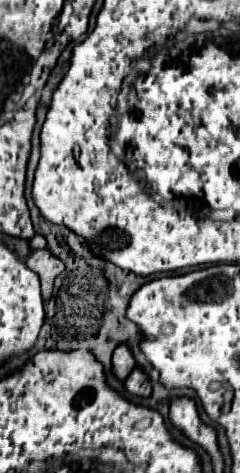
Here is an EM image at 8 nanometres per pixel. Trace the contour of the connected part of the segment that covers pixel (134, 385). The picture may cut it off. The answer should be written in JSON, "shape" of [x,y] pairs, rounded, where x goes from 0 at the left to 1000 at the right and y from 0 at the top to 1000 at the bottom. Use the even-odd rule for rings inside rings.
{"shape":[[[558,780],[517,805],[517,814],[525,814],[525,827],[567,839],[625,839],[633,831],[633,810],[583,780]]]}

